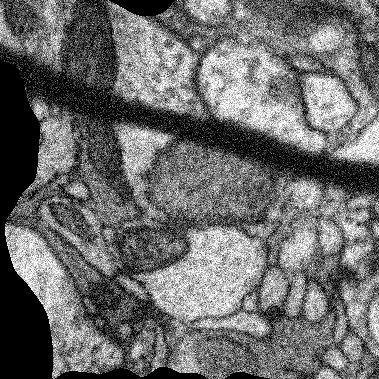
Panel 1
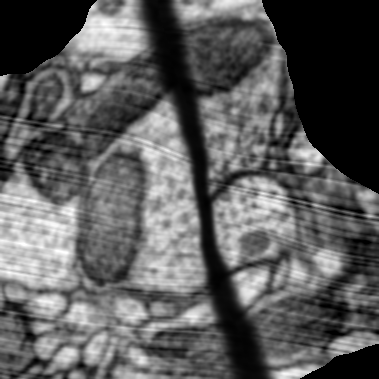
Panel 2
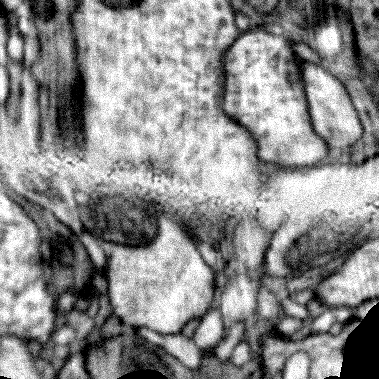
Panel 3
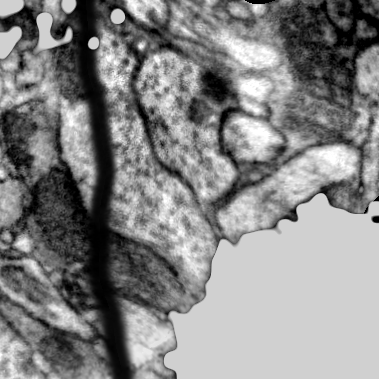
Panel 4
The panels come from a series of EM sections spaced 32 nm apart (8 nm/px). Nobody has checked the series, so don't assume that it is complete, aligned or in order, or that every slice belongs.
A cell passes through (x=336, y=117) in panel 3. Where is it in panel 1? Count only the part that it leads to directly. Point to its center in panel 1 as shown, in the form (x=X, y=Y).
(x=332, y=107)

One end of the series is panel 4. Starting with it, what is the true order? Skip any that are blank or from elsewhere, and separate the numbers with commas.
4, 2, 1, 3

